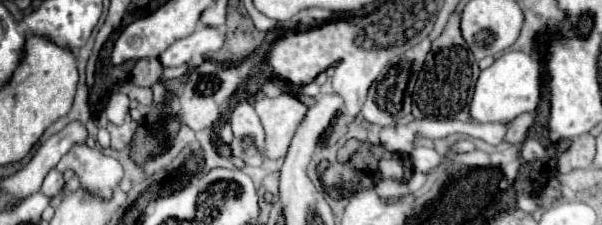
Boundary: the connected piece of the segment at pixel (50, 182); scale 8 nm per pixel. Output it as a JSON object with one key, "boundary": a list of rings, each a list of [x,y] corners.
{"boundary":[[[53,168],[53,170],[47,174],[41,192],[47,194],[47,196],[55,196],[61,188],[63,188],[63,172],[59,172],[57,168]]]}

